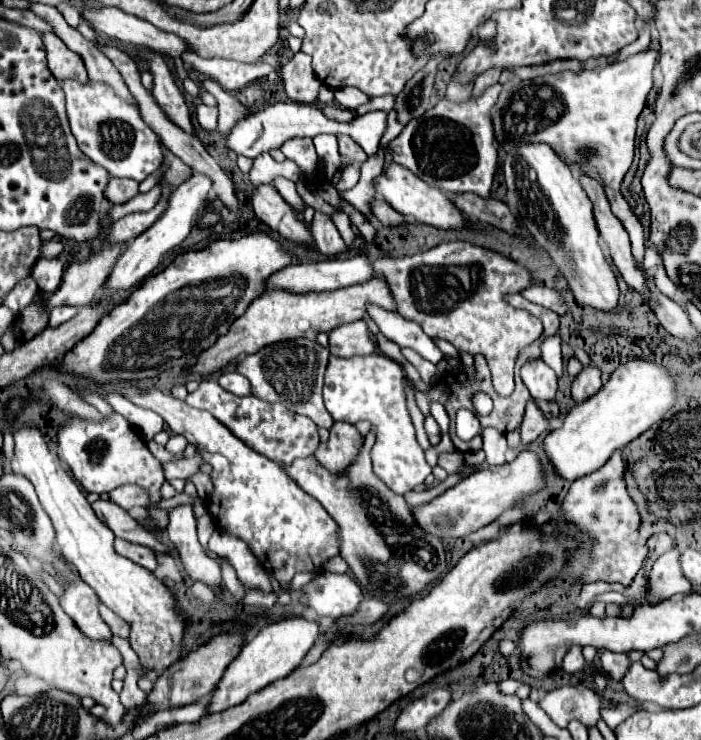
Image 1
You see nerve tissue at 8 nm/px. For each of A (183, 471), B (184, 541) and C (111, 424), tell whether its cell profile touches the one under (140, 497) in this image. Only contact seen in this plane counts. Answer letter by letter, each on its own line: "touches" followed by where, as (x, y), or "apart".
A: apart
B: apart
C: touches (135, 485)

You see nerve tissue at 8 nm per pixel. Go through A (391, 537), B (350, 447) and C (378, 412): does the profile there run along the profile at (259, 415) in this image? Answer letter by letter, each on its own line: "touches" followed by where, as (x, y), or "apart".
A: touches (299, 458)
B: touches (317, 449)
C: apart

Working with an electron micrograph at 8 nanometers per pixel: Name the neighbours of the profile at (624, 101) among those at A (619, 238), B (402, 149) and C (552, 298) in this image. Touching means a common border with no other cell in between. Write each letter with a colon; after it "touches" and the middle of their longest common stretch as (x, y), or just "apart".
A: touches (614, 216)
B: touches (490, 117)
C: apart

